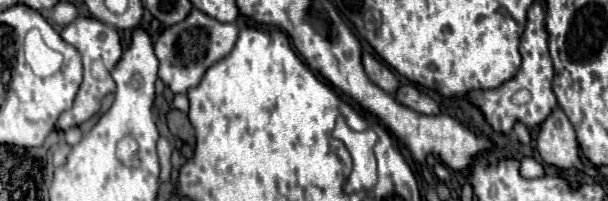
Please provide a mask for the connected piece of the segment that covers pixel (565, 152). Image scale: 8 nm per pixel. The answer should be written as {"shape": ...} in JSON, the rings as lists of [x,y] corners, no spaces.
{"shape":[[[555,109],[537,135],[537,149],[545,163],[559,169],[583,169],[575,129],[561,109]]]}

